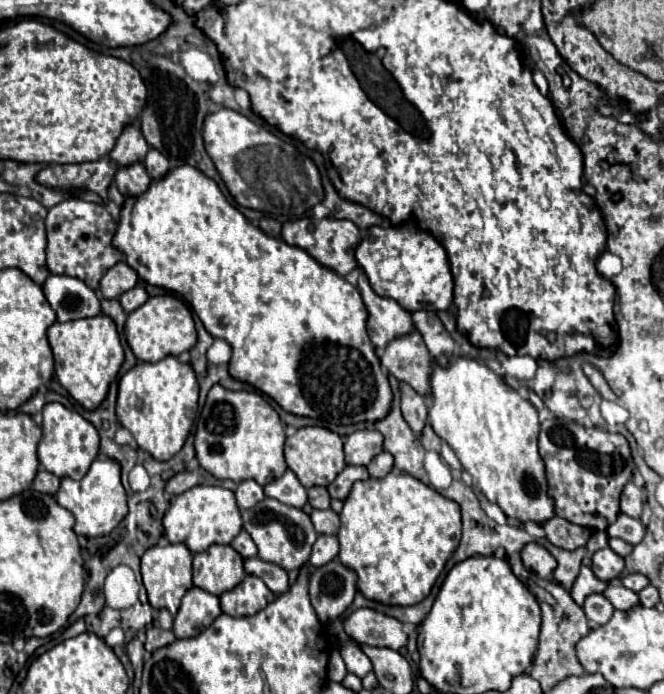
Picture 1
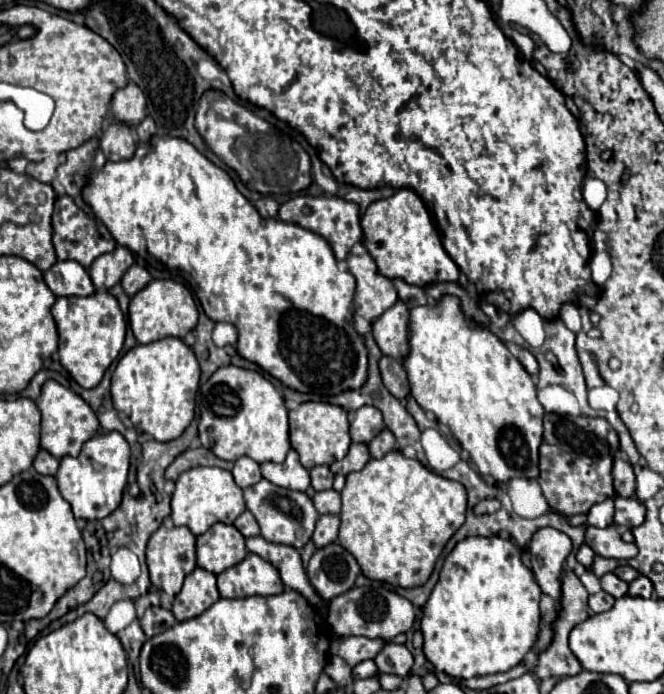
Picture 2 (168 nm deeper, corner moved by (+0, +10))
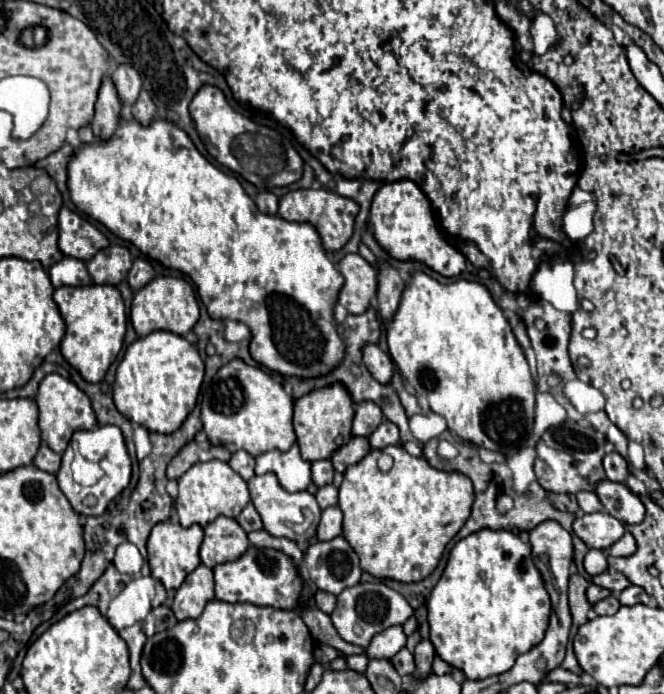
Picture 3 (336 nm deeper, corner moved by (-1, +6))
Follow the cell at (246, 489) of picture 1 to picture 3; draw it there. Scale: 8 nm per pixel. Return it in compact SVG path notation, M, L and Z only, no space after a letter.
M236 451L228 463L244 481L250 481L254 477L254 457L246 451Z

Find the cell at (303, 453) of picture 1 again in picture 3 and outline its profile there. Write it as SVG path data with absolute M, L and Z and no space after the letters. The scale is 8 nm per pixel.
M342 385L324 387L300 397L294 403L294 431L298 437L302 459L308 463L330 459L340 447L344 447L352 439L352 419L354 403L350 401L350 395Z

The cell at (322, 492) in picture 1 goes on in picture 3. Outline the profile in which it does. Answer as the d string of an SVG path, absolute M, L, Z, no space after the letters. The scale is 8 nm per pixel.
M328 459L312 463L312 481L314 481L316 487L330 485L332 477L334 477L334 467L332 467L332 463Z

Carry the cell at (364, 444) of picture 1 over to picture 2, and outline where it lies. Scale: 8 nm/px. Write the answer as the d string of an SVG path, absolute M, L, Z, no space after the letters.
M365 405L351 417L351 441L369 443L383 429L383 415L377 407Z

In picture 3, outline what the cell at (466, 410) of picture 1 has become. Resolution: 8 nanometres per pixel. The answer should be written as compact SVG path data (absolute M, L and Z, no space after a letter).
M416 273L412 277L412 283L406 287L406 291L402 295L402 301L400 301L400 307L398 307L394 319L386 325L386 341L388 341L390 357L398 365L398 371L404 375L404 379L414 387L414 391L418 395L424 395L428 399L430 409L434 413L442 415L446 419L446 423L448 423L448 429L454 431L460 439L470 441L472 445L488 449L488 451L498 451L502 455L510 455L512 451L526 447L526 443L528 443L528 439L532 435L532 427L534 427L534 407L536 407L534 405L534 381L532 381L526 357L522 353L522 347L518 345L504 311L494 303L490 291L484 285L470 283L470 281L454 281L454 283L442 285L442 283L438 283L436 279L432 279L432 277L424 275L424 273Z

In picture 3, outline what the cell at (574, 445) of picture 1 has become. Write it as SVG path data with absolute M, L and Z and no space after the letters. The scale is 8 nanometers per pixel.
M566 419L562 425L552 427L542 433L542 437L536 443L536 461L534 471L538 483L548 493L578 493L578 491L594 491L596 483L606 479L602 459L606 455L604 451L606 437L604 433L596 431L586 421L572 421Z

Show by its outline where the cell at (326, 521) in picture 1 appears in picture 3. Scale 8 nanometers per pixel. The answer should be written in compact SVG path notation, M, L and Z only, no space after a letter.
M334 485L320 487L318 493L316 493L316 501L318 501L320 509L326 509L326 507L334 507L334 505L338 505L338 489L336 489Z

